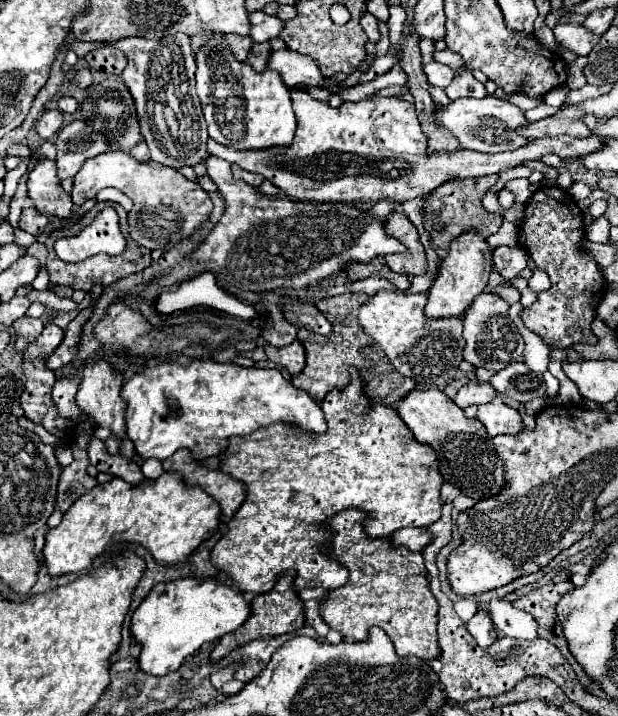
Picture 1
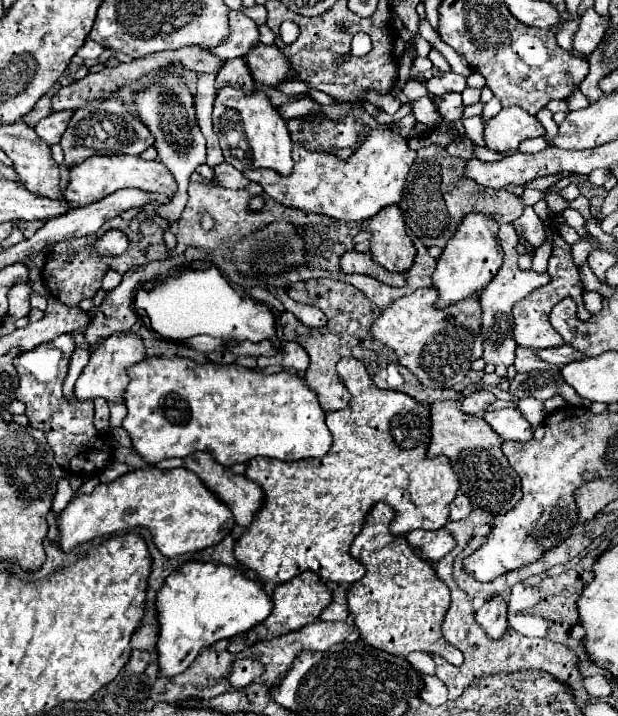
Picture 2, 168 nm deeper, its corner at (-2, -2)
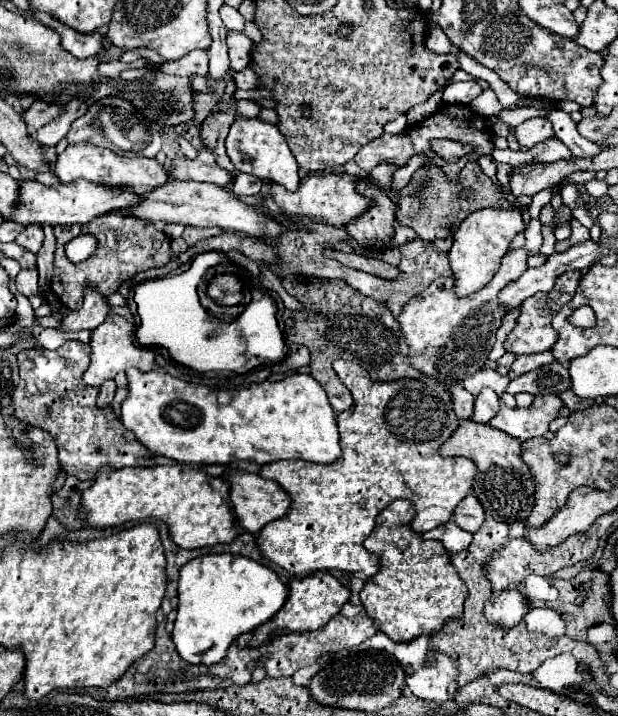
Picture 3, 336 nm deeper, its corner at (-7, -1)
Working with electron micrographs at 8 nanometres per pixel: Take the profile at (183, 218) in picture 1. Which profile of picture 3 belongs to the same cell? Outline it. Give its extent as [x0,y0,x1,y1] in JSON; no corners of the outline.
[53,142,169,194]

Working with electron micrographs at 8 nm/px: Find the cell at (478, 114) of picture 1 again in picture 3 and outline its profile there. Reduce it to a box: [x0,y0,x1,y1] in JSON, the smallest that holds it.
[515,118,553,148]

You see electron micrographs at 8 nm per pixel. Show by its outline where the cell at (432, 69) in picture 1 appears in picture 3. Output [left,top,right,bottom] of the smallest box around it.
[443,82,481,104]

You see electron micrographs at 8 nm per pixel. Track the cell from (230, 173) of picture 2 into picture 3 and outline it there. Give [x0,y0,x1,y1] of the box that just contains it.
[169,150,231,186]

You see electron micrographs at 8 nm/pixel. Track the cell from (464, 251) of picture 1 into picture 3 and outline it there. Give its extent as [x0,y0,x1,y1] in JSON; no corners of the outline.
[449,208,525,296]

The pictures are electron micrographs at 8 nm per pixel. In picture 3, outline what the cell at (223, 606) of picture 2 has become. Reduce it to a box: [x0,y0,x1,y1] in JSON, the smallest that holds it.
[173,554,289,666]

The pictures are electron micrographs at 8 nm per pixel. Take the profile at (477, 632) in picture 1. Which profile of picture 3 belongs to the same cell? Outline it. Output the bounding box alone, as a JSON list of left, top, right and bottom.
[485,590,529,628]

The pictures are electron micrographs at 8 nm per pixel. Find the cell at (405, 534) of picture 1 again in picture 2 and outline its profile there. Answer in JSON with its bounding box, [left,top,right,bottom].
[406,529,454,561]

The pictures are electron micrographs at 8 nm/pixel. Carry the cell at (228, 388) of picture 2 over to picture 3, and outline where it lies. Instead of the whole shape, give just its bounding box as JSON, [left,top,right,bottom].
[121,368,339,464]

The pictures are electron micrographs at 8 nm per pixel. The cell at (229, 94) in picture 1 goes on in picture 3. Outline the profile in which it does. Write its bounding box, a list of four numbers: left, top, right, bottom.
[225,118,301,192]

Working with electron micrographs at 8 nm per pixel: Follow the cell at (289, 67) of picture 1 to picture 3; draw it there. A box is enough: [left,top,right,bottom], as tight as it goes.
[227,32,253,70]

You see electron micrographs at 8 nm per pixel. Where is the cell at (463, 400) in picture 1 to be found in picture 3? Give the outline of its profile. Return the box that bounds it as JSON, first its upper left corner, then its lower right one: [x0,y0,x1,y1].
[473,388,501,424]

